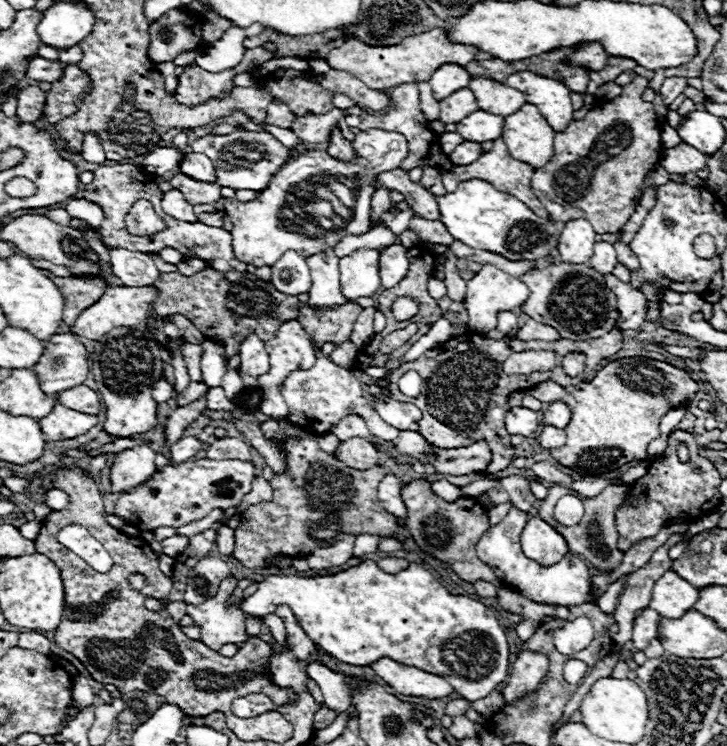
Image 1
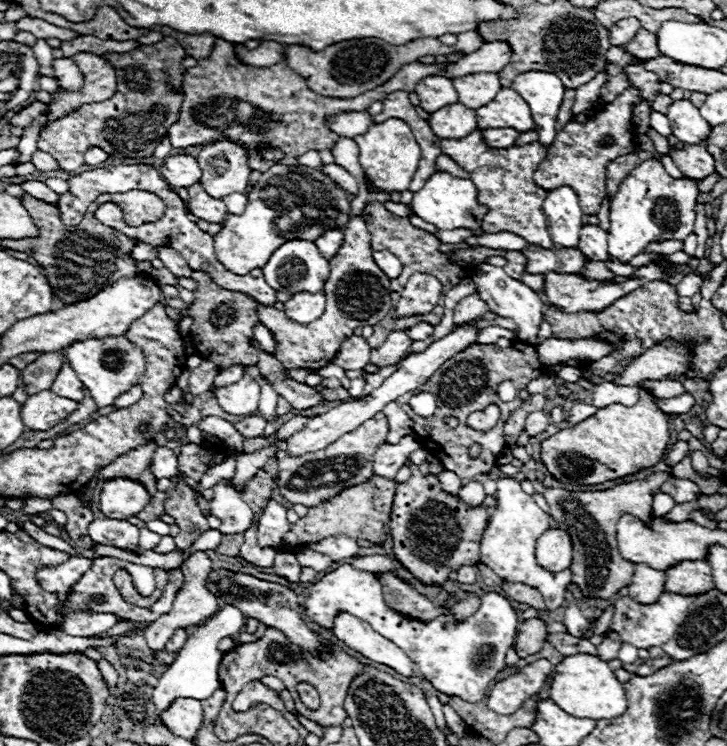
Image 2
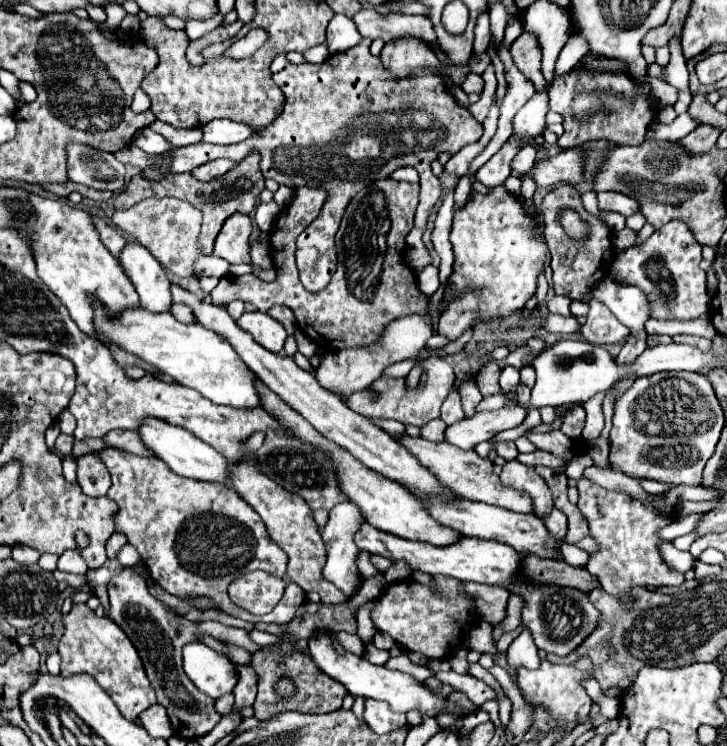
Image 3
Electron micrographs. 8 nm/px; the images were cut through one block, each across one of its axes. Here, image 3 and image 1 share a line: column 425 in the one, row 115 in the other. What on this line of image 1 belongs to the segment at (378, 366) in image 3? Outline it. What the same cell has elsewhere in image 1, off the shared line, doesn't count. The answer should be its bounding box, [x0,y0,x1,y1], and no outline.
[292,108,346,142]

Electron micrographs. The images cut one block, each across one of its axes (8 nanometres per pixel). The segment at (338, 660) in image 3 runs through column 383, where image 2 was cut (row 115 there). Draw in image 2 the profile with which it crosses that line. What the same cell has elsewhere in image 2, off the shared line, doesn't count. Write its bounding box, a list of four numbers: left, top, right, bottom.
[666,100,710,144]

